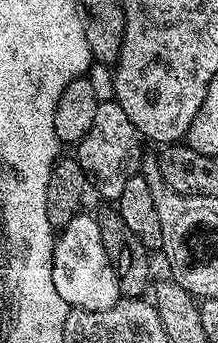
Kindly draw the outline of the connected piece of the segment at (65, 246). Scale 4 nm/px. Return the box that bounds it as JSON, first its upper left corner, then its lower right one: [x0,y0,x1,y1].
[52,213,122,311]

